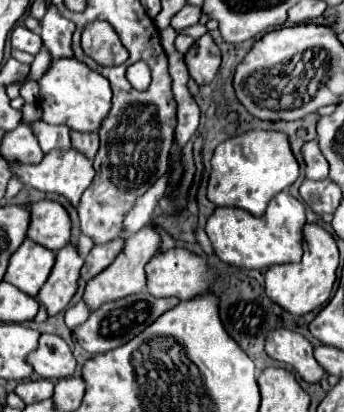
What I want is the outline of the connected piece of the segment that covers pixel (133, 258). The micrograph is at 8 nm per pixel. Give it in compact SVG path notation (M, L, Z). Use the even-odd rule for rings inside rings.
M144 226L140 232L136 232L134 236L130 236L126 240L124 250L116 256L114 264L110 264L104 272L100 272L98 276L94 276L88 284L86 284L86 292L84 292L84 302L90 308L90 312L94 312L96 308L100 308L106 302L112 300L120 300L124 296L136 294L146 286L146 272L144 266L146 262L158 254L158 246L160 246L160 236L156 234L156 230L152 226Z

